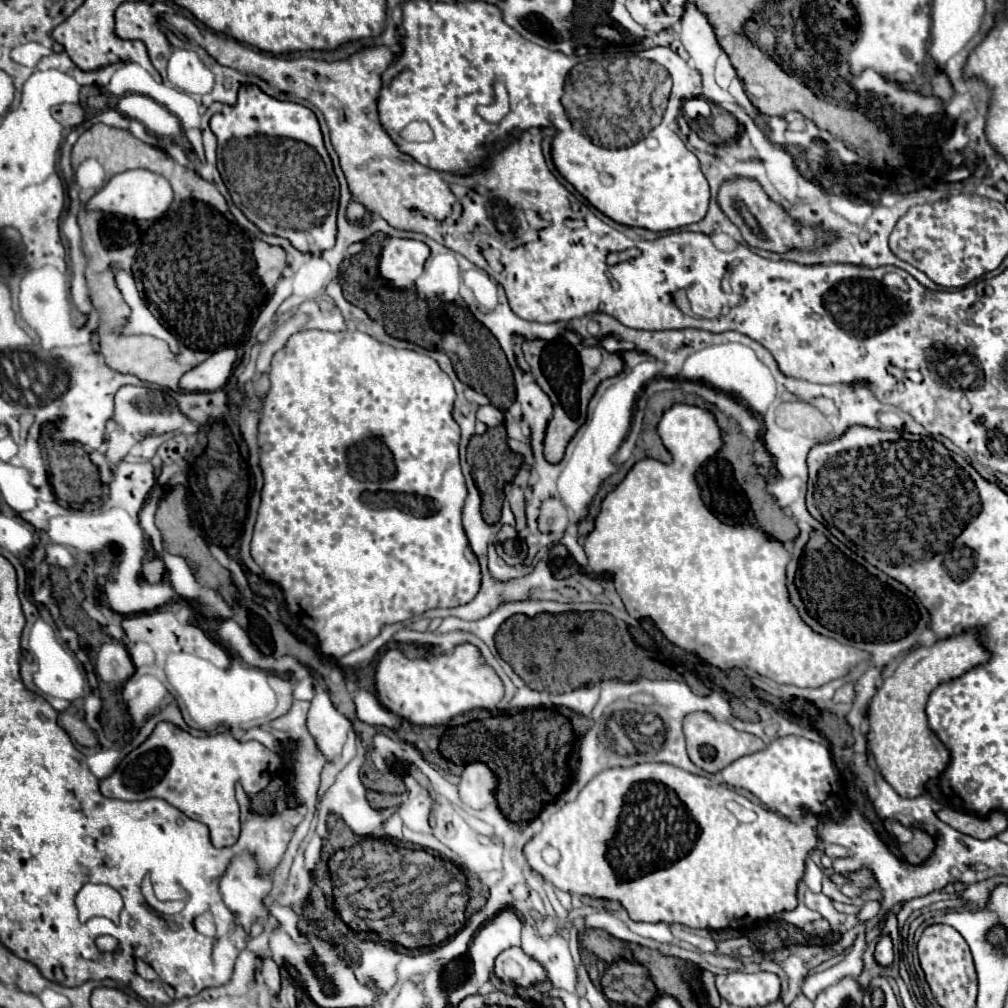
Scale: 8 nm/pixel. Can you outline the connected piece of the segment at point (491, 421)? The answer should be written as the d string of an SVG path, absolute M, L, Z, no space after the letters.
M484 405L484 407L480 407L478 413L476 413L476 417L478 417L478 421L486 423L488 427L496 427L496 425L504 425L504 423L506 423L504 413L502 413L498 407L494 407L494 405Z

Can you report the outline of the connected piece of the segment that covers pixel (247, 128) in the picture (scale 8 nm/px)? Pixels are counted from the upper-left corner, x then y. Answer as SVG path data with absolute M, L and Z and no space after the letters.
M244 85L238 103L216 113L210 129L218 139L222 179L250 221L264 233L288 237L300 251L320 253L334 247L340 185L314 111L278 101L258 85Z

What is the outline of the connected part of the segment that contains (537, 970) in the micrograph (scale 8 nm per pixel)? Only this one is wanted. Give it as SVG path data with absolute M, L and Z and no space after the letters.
M510 947L502 951L494 961L494 973L504 983L514 983L518 987L530 987L548 979L546 969L520 947Z

